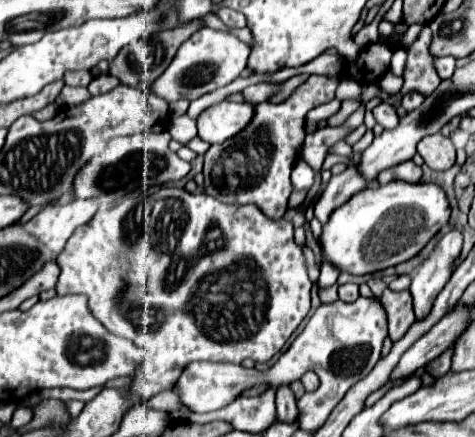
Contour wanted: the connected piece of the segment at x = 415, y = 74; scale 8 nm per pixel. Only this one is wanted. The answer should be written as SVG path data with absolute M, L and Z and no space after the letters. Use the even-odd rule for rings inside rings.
M425 26L419 34L419 38L411 44L411 48L407 50L409 58L407 58L407 68L405 68L405 84L401 88L401 92L397 96L393 96L389 102L399 102L399 98L405 92L417 90L425 96L429 96L441 82L437 70L435 70L435 58L431 54L431 30L429 26Z

